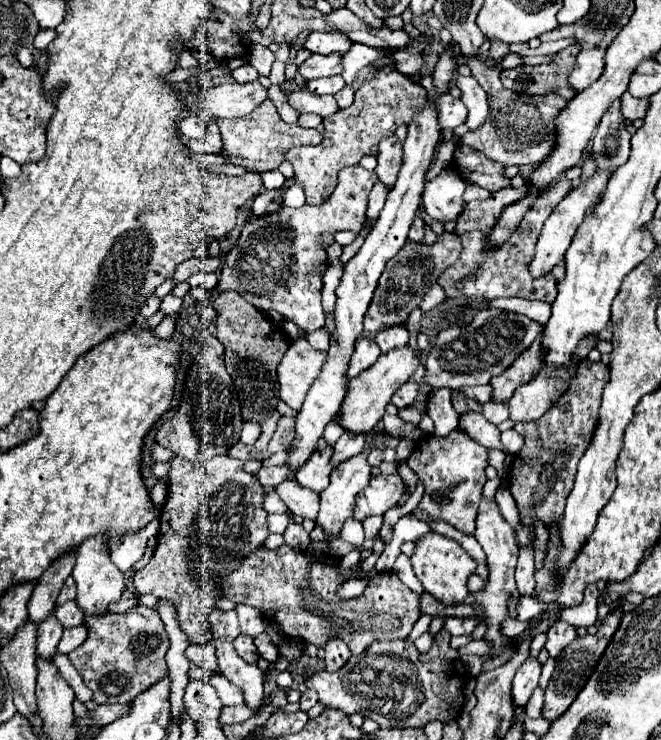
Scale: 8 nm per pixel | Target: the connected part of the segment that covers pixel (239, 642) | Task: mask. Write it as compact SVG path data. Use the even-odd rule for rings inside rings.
M237 636L235 638L235 650L239 652L239 656L243 656L243 660L247 660L249 664L255 664L259 660L259 652L253 644L253 638L249 636Z

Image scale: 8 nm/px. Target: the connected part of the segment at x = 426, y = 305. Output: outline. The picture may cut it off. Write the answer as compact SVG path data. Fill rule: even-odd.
M435 284L421 301L421 310L423 310L423 312L429 312L429 310L435 308L437 304L441 304L443 300L445 300L445 292L443 292L443 288L441 288L439 284Z

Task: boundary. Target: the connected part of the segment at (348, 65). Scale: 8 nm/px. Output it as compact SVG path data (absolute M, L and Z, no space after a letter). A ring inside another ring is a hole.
M353 44L351 50L345 54L343 58L343 80L347 84L351 84L355 80L355 74L365 68L367 64L381 60L381 58L391 58L393 52L387 50L379 50L379 48L369 48L363 44Z

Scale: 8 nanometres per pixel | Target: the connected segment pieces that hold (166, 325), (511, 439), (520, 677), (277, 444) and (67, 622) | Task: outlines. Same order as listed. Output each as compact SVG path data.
M177 312L177 314L171 314L171 316L165 316L163 322L161 322L157 328L153 328L153 334L159 336L159 338L169 338L169 336L175 332L177 318L179 318L179 312Z
M505 430L505 432L501 432L501 442L509 450L509 454L517 454L523 446L523 436L515 430Z
M527 658L525 664L517 670L513 686L511 686L511 696L515 698L515 708L525 706L533 694L533 690L537 688L537 680L541 674L541 666L537 662L537 658Z
M283 416L277 422L277 430L269 442L269 452L281 452L281 450L289 450L291 442L295 438L295 418L291 416Z
M75 600L57 606L57 608L55 608L55 616L59 618L59 622L61 622L65 628L79 626L79 624L83 622L83 614L79 612L79 606L75 604Z

